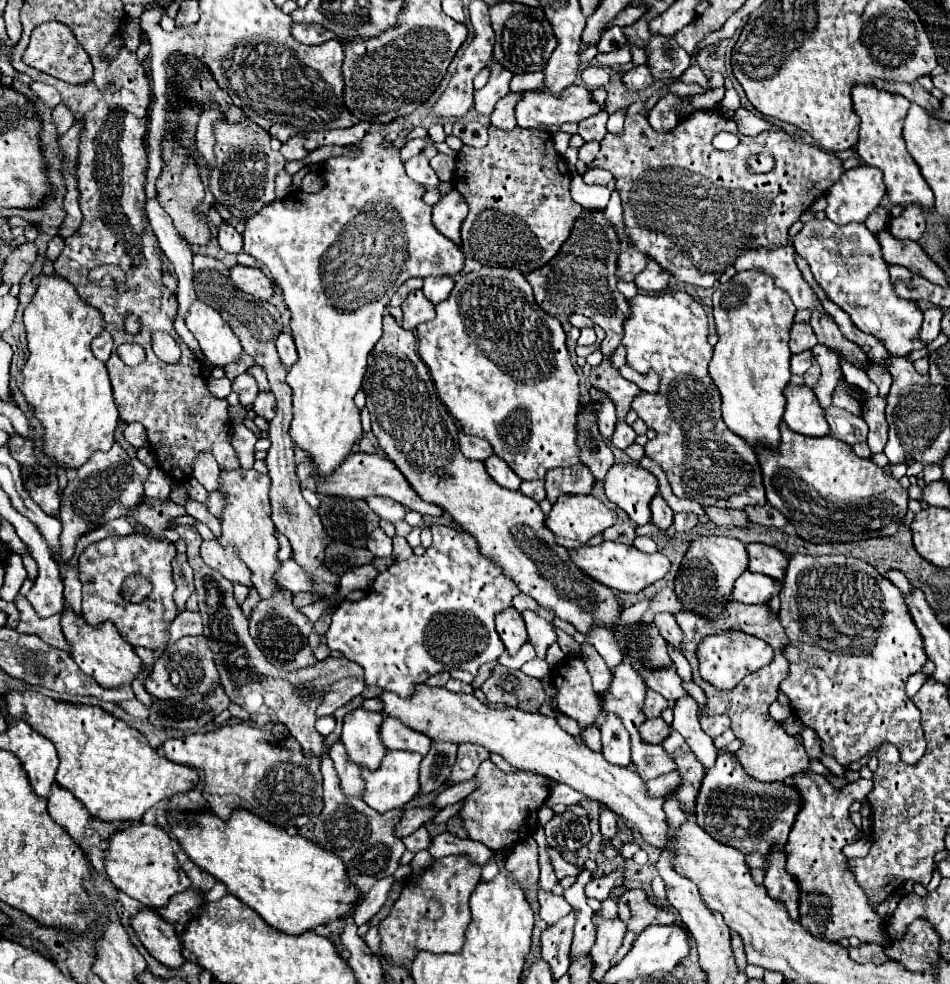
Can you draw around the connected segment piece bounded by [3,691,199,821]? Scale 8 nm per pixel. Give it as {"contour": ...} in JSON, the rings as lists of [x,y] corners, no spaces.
{"contour":[[[37,691],[5,693],[3,703],[11,719],[29,723],[57,747],[57,785],[71,791],[89,815],[101,821],[141,819],[161,799],[185,793],[199,781],[195,769],[169,761],[157,749],[149,747],[141,731],[101,707],[55,701]]]}

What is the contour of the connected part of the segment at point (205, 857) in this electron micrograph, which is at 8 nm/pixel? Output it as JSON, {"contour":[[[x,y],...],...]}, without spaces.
{"contour":[[[233,809],[229,821],[223,821],[215,813],[203,811],[197,813],[197,823],[181,825],[169,811],[167,819],[185,855],[225,883],[231,895],[255,909],[277,931],[299,935],[347,915],[359,901],[359,891],[347,881],[345,865],[337,855],[301,835],[289,835],[255,813]]]}

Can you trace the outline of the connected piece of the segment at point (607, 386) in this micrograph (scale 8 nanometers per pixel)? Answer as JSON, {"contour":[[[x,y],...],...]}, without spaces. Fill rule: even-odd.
{"contour":[[[607,357],[603,359],[603,363],[599,367],[593,367],[589,373],[589,381],[593,383],[593,387],[607,391],[607,395],[611,397],[611,401],[617,407],[617,419],[623,421],[627,411],[631,409],[631,401],[635,395],[639,395],[639,387],[627,379],[623,379],[619,375],[617,369],[613,369],[607,361]]]}

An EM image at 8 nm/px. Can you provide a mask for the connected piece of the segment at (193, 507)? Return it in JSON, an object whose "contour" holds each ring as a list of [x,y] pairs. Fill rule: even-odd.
{"contour":[[[189,499],[189,501],[185,503],[185,509],[187,509],[187,513],[189,513],[191,517],[195,517],[195,519],[203,521],[205,525],[209,525],[213,533],[219,533],[219,531],[221,531],[221,525],[219,525],[219,519],[217,519],[215,515],[211,515],[211,513],[207,511],[207,507],[205,507],[205,505],[201,505],[201,503],[197,503],[197,501]]]}

